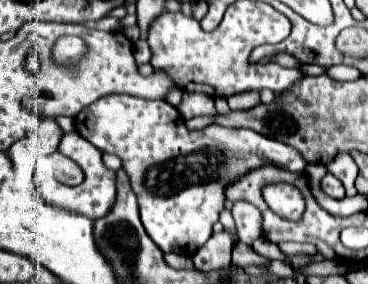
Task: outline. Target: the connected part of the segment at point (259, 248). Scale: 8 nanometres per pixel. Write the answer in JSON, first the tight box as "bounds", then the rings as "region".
{"bounds":[252,237,290,264],"region":[[[260,237],[260,239],[256,239],[252,247],[254,247],[254,251],[262,257],[266,257],[270,260],[278,259],[290,264],[289,257],[284,255],[282,251],[274,245],[274,243],[268,243],[268,241],[266,241],[266,239],[262,239],[262,237]]]}

